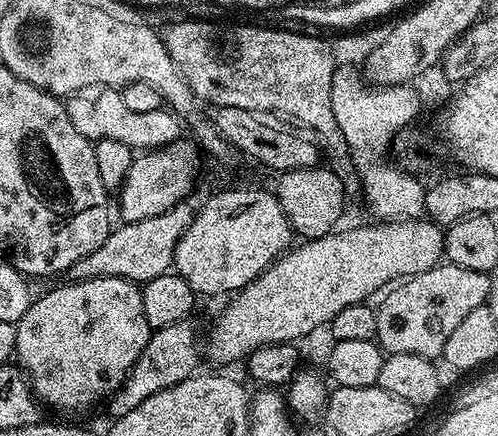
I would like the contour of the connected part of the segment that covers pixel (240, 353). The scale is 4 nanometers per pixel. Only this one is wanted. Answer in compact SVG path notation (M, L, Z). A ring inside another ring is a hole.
M425 217L370 221L367 227L350 227L347 231L341 231L299 242L299 247L291 246L229 300L231 303L219 313L218 320L210 327L210 340L207 343L205 340L204 343L205 350L206 347L210 350L210 355L216 362L234 363L237 359L242 361L264 345L299 341L305 335L312 334L317 327L325 328L332 317L340 313L340 309L367 302L371 298L369 295L377 296L387 285L424 273L438 266L444 259L443 228Z

